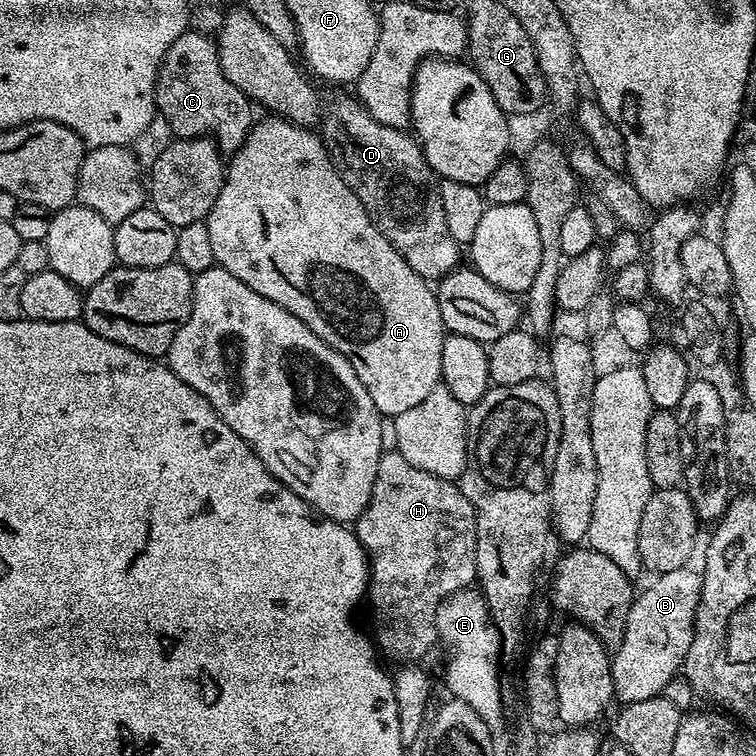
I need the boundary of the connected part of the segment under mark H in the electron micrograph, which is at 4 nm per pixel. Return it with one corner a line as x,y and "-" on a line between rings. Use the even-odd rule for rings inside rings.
398,451
385,452
378,462
372,497
366,510
354,521
354,531
370,565
366,604
372,607
371,631
375,647
392,660
420,662
438,644
435,616
439,604
460,589
467,589
476,579
474,506
470,506
453,481
426,474
426,470
418,470
418,466
410,466

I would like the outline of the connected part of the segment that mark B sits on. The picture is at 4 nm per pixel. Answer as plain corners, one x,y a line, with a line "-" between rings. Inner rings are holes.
685,566
653,575
652,581
635,593
626,618
624,643
618,649
619,655
632,657
612,660
614,696
621,705
661,695
666,682
683,669
696,622
696,607
700,605
700,576
690,569

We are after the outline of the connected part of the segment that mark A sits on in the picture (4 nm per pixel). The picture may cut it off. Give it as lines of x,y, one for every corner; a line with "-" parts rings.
272,114
267,118
269,120
257,119
244,143
235,149
236,157
227,165
224,185
208,215
206,223
210,230
210,246
214,249
216,264
234,274
238,282
246,282
246,286
250,286
254,294
262,294
262,298
270,298
270,302
282,306
282,310
290,310
290,314
310,326
310,330
314,330
314,334
318,334
322,342
341,352
350,362
350,366
354,366
354,374
358,374
362,386
366,386
381,417
395,418
398,414
406,414
406,410
418,406
418,402
423,402
426,394
430,394
430,390
434,390
441,383
442,346
446,329
433,285
423,280
412,269
410,262
406,262
406,258
402,258
395,246
380,233
354,190
350,190
348,183
340,177
323,139
313,129
299,128
289,120
281,120
279,115

